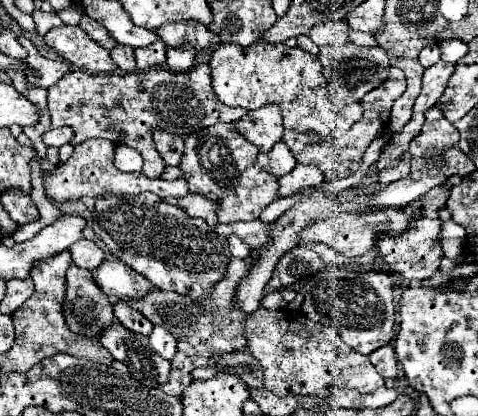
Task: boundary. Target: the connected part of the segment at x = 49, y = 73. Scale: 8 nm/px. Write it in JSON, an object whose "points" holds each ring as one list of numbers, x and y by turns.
{"points":[[16,31,16,39,28,51,28,57,26,57,26,65,28,65,26,83,28,83,28,87,44,87,44,89,48,89,50,85,58,83,62,75,68,73,68,63,52,61,52,59,42,57,38,53,38,49,24,37,22,31]]}

